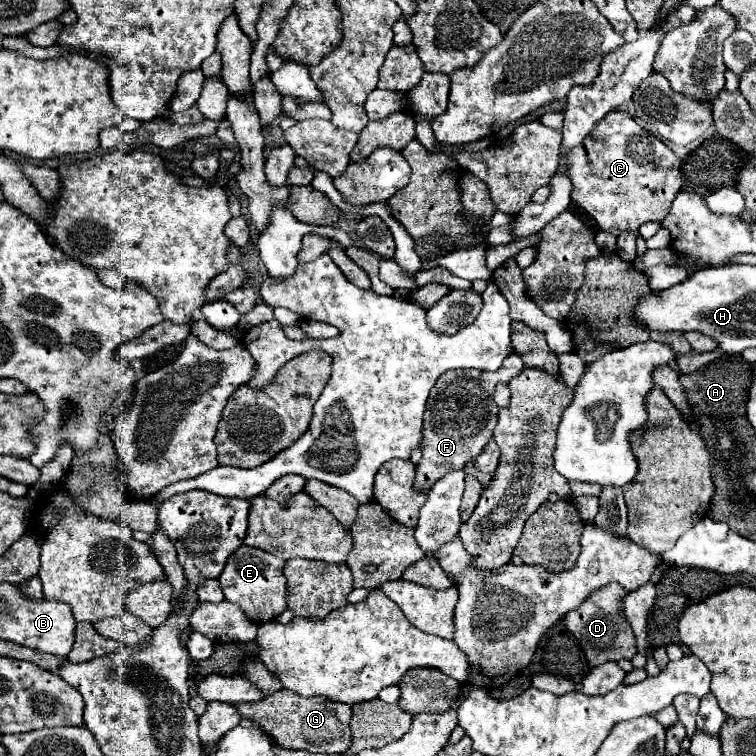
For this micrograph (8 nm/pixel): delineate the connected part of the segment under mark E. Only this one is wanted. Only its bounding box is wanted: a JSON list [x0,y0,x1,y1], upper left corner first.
[218,545,288,625]

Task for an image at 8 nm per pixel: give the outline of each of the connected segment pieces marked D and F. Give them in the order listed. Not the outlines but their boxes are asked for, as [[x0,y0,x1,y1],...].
[[564,583,636,667],[414,353,522,489]]

